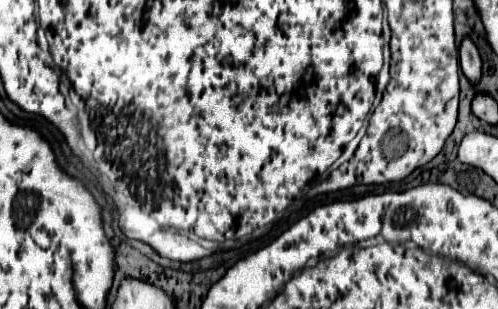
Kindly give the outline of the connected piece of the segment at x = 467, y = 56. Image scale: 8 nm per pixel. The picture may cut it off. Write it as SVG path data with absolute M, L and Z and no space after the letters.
M470 38L462 40L460 46L460 68L464 72L464 76L470 80L472 86L476 86L482 78L482 60L478 54L478 48L474 46L474 42Z

